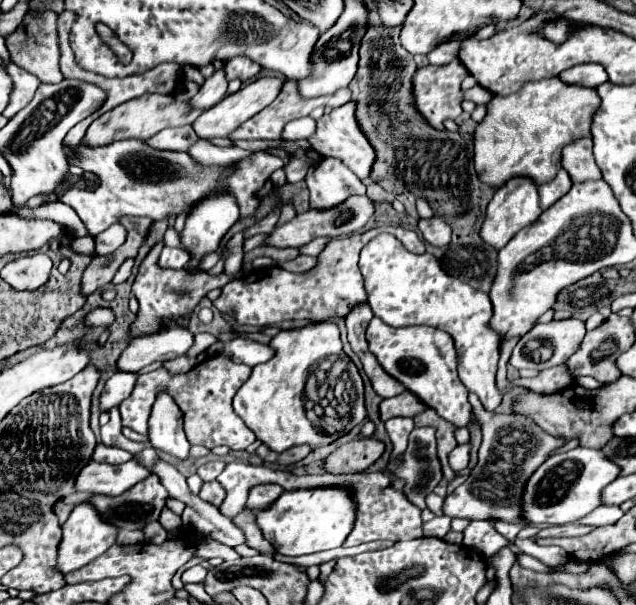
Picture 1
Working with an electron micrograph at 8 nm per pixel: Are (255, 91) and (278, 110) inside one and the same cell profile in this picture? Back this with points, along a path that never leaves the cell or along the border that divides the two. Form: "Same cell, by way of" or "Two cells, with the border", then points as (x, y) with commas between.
Two cells, with the border (229, 138), (229, 135), (234, 133), (237, 127), (240, 127), (245, 121), (260, 113), (277, 98), (284, 82)

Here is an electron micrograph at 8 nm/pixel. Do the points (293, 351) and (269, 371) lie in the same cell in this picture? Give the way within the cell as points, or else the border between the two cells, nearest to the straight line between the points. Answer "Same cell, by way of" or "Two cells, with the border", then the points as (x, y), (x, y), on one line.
Same cell, by way of (274, 376)

